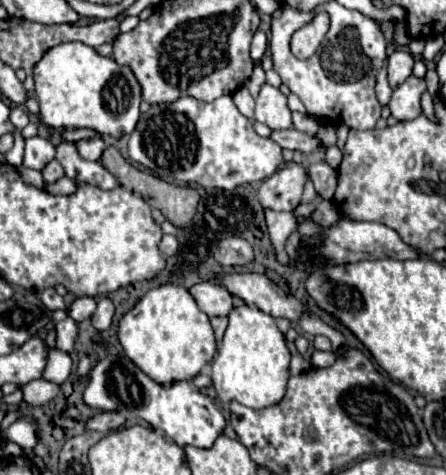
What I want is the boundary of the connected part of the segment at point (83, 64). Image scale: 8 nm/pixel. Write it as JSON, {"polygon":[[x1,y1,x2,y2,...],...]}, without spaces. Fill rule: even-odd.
{"polygon":[[72,41,72,43,60,43,56,47,50,47,42,59,34,65,34,87,36,97,40,103,38,119,50,129,96,129,102,135,110,137,122,137,130,135,138,123,140,117,140,85,134,77,134,73,128,67,118,65,112,57,100,57,92,47]]}

